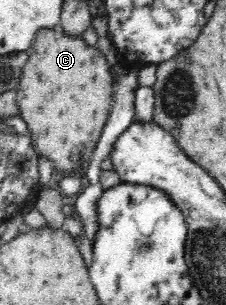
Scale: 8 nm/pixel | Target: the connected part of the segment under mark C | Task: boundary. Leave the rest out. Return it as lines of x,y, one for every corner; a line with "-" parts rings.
59,25
52,30
39,30
27,52
29,57
23,66
16,90
19,116
28,126
31,148
38,158
49,160
54,172
70,173
90,158
112,109
114,96
113,86
108,86
108,64
104,55
100,56
98,48
88,45
82,37
66,36

